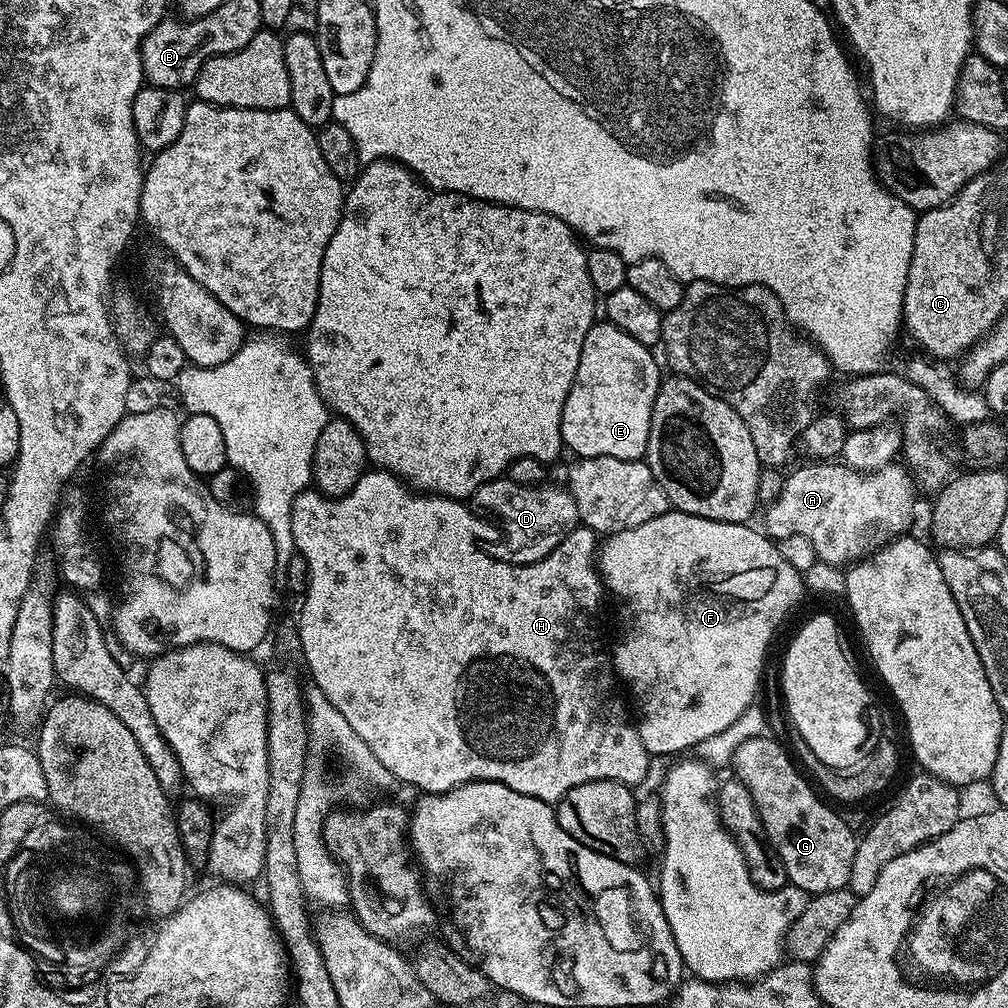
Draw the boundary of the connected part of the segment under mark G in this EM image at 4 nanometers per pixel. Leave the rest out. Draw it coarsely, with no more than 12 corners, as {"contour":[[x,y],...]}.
{"contour":[[769,735],[731,771],[788,884],[848,888],[857,833]]}

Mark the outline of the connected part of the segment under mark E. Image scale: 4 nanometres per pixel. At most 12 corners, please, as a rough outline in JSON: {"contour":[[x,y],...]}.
{"contour":[[593,323],[562,406],[576,458],[644,460],[662,373]]}

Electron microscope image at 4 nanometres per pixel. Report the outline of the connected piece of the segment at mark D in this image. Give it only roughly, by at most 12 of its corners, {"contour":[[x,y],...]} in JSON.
{"contour":[[507,478],[478,486],[470,512],[500,531],[490,552],[546,558],[580,524],[572,493]]}

